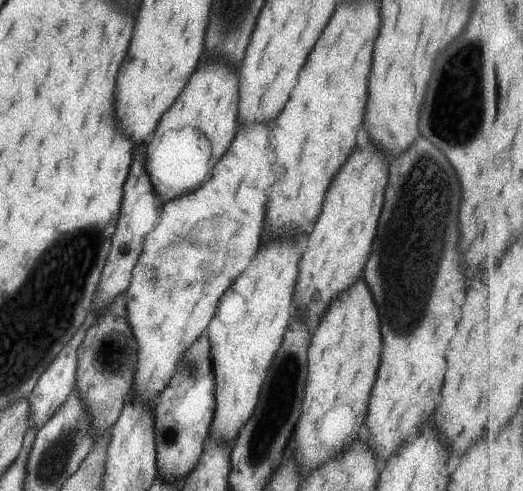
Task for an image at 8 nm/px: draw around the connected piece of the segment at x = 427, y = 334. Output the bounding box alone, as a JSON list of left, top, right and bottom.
[361,139,469,467]

